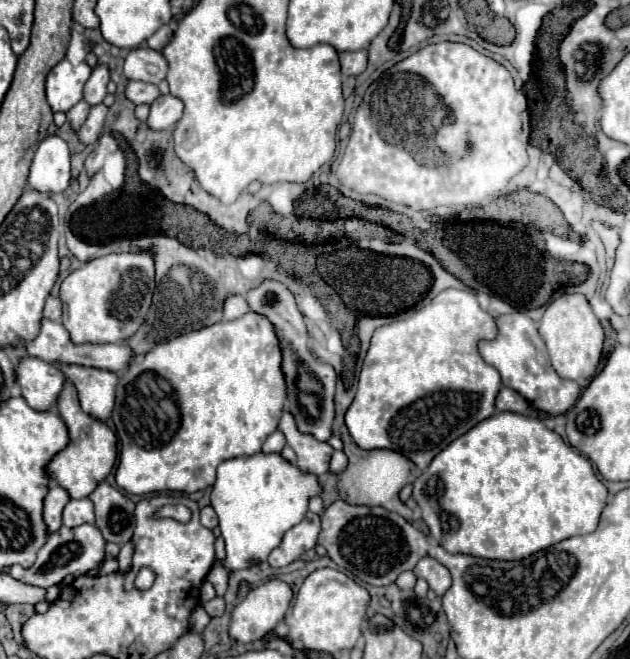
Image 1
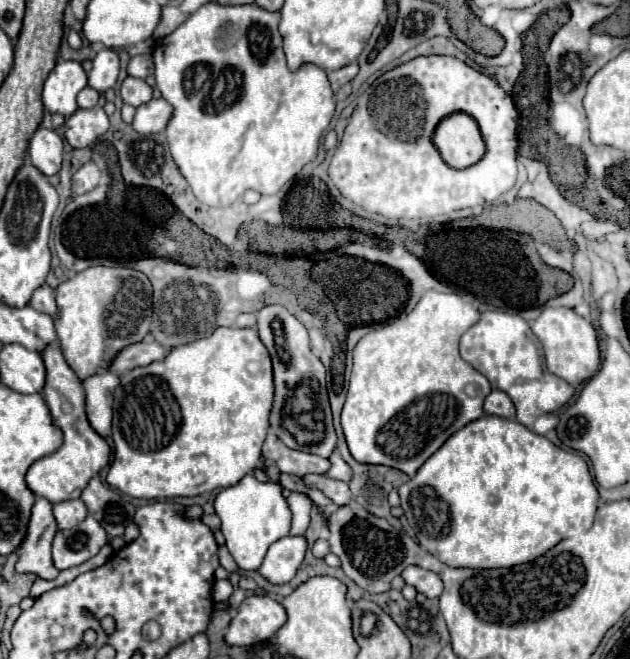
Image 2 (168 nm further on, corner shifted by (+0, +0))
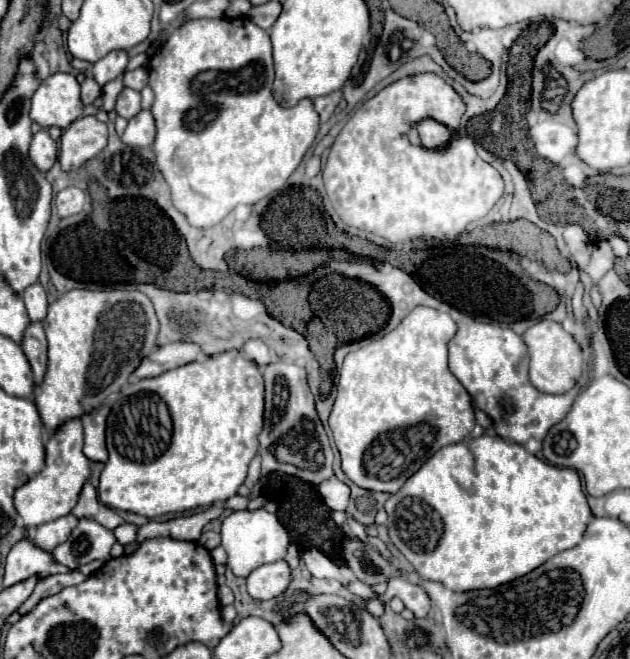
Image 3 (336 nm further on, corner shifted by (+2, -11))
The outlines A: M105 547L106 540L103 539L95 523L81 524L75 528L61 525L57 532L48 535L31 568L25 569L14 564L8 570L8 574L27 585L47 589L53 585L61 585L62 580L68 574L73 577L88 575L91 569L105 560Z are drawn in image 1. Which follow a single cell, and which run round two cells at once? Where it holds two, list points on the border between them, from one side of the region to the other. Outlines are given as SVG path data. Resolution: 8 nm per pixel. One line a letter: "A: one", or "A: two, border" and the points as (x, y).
A: one

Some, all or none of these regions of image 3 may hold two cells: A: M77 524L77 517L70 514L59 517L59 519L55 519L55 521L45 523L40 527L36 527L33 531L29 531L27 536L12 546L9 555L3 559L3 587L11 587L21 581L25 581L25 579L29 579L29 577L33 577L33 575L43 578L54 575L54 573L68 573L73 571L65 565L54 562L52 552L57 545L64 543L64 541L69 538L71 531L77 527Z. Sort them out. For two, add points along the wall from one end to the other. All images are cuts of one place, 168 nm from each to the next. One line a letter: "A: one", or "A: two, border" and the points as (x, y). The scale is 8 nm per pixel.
A: two, border (28, 534), (28, 537), (34, 544), (51, 554)

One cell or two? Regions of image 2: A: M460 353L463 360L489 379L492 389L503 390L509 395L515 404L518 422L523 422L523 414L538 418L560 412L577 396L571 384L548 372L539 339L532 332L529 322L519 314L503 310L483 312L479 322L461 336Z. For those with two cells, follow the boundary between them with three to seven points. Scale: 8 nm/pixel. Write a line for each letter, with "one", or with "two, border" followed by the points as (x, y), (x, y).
A: one

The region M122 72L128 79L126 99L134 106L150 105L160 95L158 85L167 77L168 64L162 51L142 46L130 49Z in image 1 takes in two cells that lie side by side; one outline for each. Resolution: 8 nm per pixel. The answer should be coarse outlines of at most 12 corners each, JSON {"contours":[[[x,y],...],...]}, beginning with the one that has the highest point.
{"contours":[[[130,49],[122,72],[128,81],[159,85],[167,77],[162,51]],[[131,80],[124,94],[134,106],[150,105],[158,85]]]}

